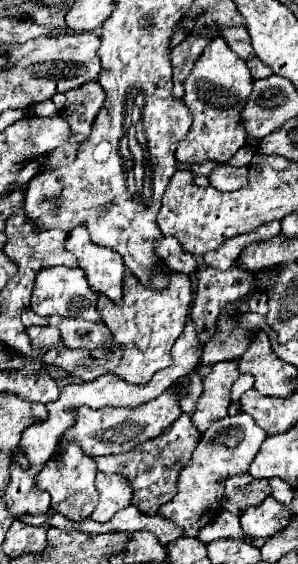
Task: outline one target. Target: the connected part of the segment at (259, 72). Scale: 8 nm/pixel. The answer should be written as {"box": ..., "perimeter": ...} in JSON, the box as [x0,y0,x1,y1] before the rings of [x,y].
{"box":[240,54,274,80],"perimeter":[[[248,54],[248,56],[240,56],[240,58],[244,58],[246,62],[248,62],[248,68],[250,68],[250,72],[252,72],[252,78],[254,80],[260,80],[260,78],[268,78],[268,76],[272,76],[274,72],[272,72],[272,68],[268,68],[256,54]]]}

